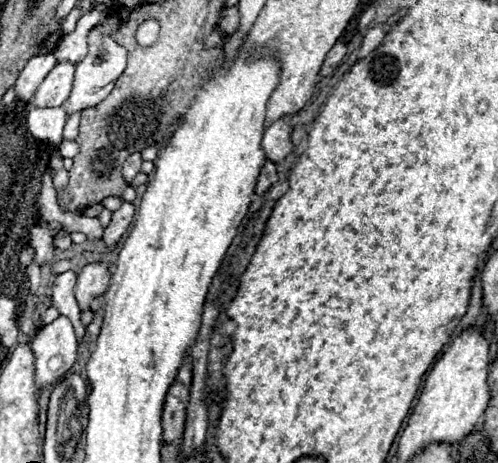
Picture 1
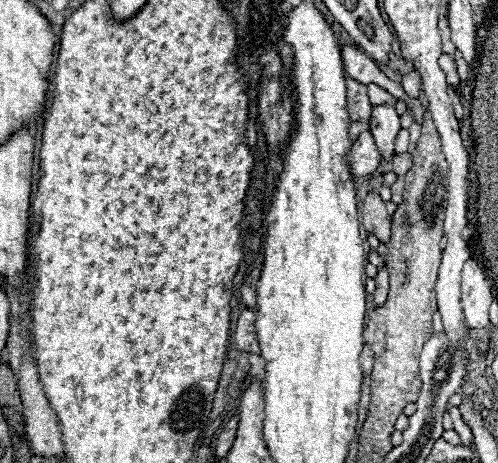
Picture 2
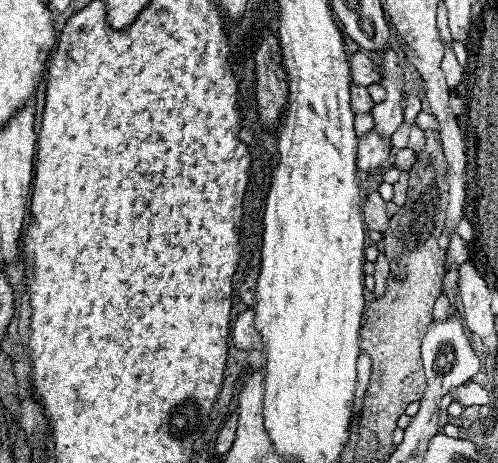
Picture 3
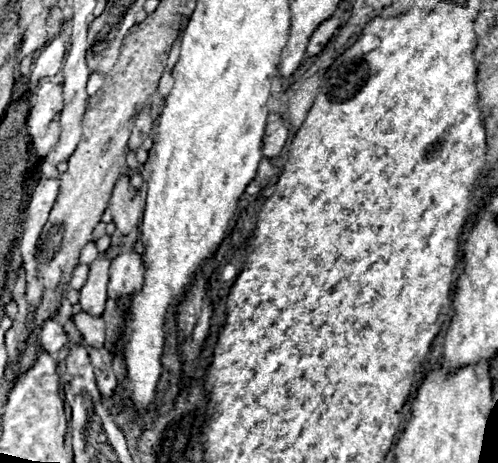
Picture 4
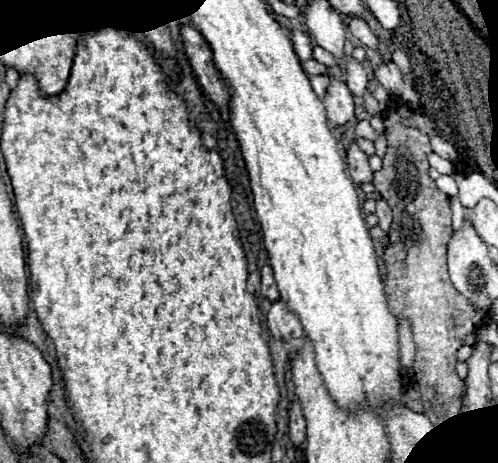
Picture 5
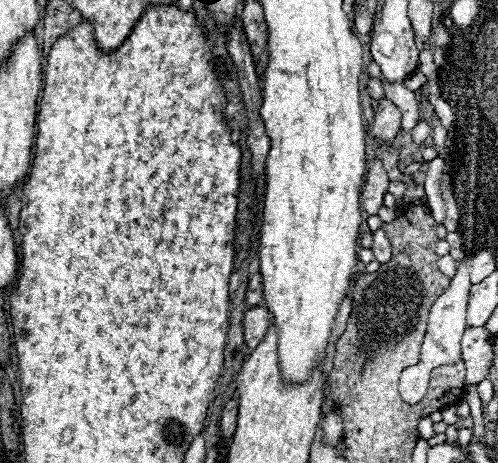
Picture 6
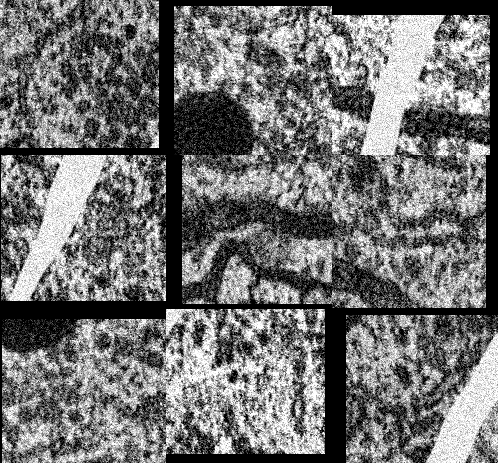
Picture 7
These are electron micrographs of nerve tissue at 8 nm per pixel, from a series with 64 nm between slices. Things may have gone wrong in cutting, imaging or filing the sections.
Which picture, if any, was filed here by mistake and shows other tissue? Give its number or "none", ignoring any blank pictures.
7

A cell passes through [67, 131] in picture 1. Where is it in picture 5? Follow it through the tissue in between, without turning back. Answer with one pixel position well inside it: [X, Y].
[459, 211]

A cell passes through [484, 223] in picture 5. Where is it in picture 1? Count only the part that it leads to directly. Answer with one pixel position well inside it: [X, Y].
[52, 90]

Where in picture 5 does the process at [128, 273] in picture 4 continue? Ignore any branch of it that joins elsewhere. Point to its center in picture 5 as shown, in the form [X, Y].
[340, 102]

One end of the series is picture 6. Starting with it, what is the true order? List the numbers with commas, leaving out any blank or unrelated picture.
6, 1, 5, 3, 2, 4

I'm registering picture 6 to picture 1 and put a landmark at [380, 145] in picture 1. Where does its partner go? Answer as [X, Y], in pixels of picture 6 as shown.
[154, 356]

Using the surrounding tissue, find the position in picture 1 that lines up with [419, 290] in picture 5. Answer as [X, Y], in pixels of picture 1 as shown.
[155, 79]

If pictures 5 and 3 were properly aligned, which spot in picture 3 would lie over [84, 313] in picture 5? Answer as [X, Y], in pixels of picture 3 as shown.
[66, 250]

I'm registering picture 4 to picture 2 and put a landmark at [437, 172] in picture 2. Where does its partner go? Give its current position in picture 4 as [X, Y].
[52, 242]

